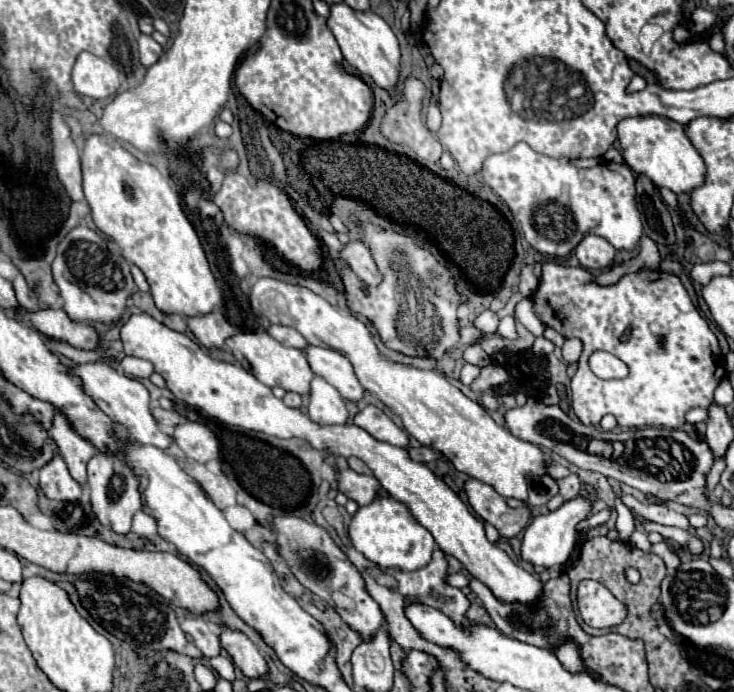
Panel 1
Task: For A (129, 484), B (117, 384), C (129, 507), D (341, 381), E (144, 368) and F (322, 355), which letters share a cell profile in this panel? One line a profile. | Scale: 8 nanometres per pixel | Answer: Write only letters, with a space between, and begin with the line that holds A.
A C
B
D F
E

